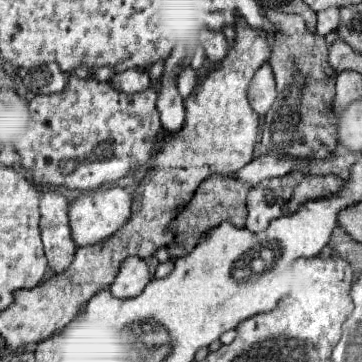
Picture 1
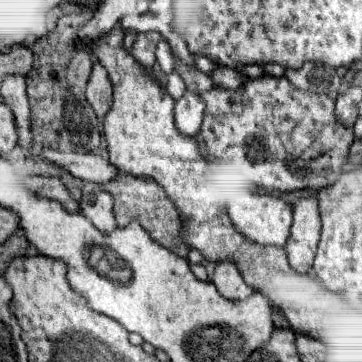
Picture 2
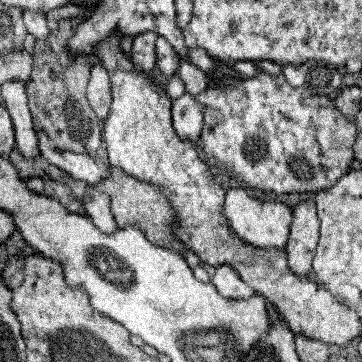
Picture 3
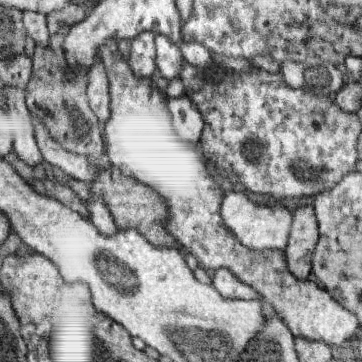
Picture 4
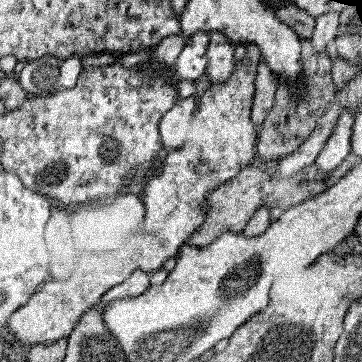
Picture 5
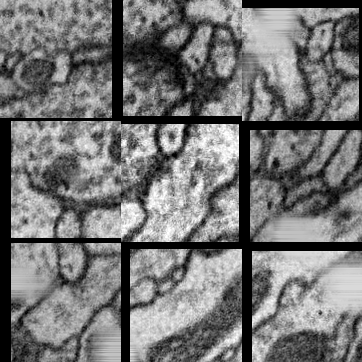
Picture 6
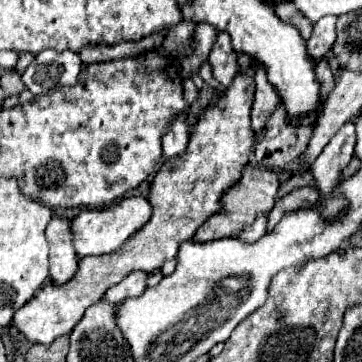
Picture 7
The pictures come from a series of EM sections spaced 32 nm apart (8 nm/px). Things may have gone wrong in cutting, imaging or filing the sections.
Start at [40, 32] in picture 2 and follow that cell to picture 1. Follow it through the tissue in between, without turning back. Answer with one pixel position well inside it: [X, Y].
[327, 21]

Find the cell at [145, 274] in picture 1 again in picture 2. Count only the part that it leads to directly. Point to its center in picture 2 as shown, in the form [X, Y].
[227, 279]

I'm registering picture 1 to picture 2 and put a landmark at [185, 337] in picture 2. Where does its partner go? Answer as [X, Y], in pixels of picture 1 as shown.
[176, 337]

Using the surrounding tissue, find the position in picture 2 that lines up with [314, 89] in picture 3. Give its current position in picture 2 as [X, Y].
[314, 89]

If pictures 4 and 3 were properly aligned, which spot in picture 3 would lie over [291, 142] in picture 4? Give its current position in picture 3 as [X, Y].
[291, 142]

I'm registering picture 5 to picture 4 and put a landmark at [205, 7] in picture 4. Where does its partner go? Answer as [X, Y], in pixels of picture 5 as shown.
[156, 7]

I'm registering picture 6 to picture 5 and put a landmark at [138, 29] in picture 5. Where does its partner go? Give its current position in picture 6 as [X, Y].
[140, 24]

